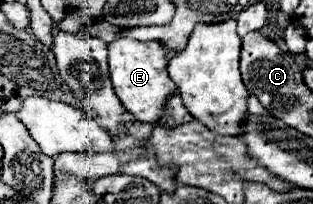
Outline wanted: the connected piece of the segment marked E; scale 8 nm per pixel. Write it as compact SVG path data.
M122 36L122 38L108 44L108 66L110 66L110 80L112 80L112 86L114 86L114 92L116 92L118 100L122 102L122 106L130 114L134 114L140 122L156 122L156 120L160 120L166 98L176 90L176 84L170 80L168 72L166 72L168 48L164 44L158 44L158 40L140 42L140 40Z

